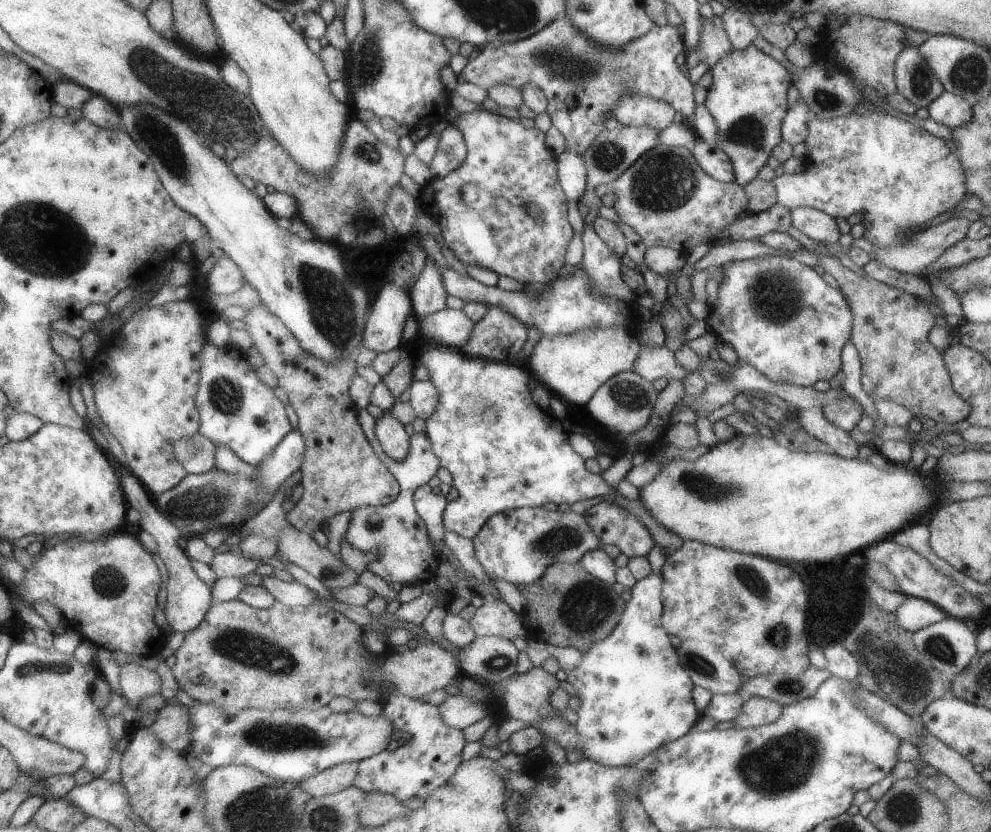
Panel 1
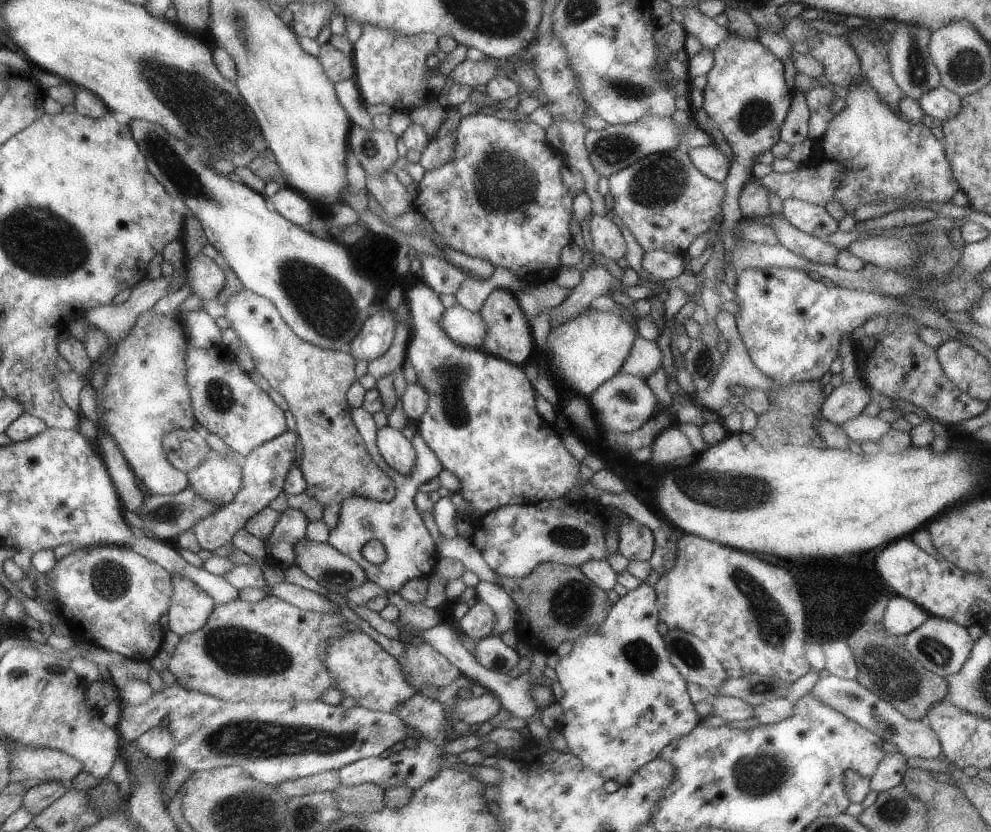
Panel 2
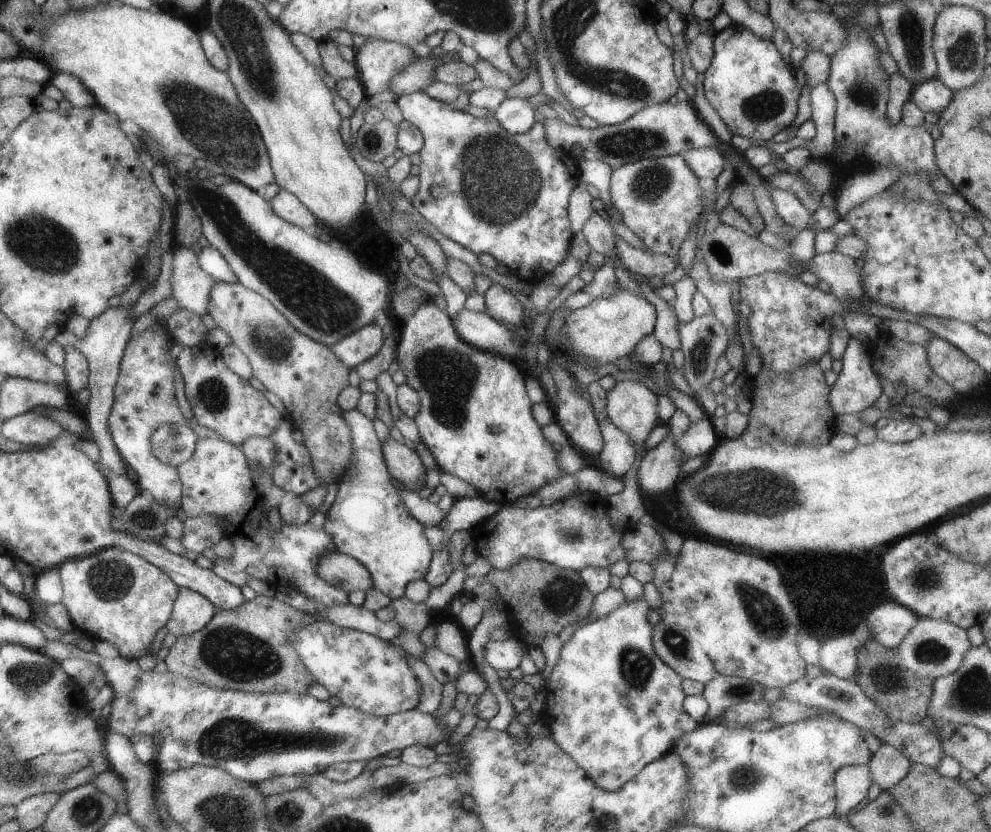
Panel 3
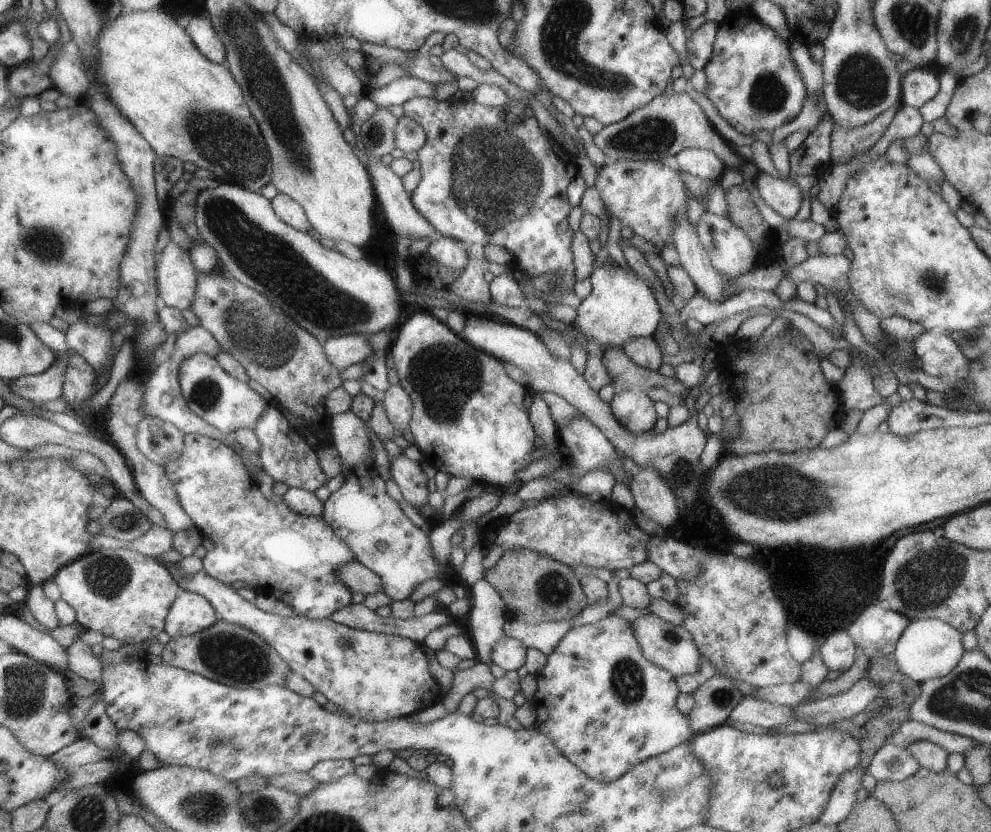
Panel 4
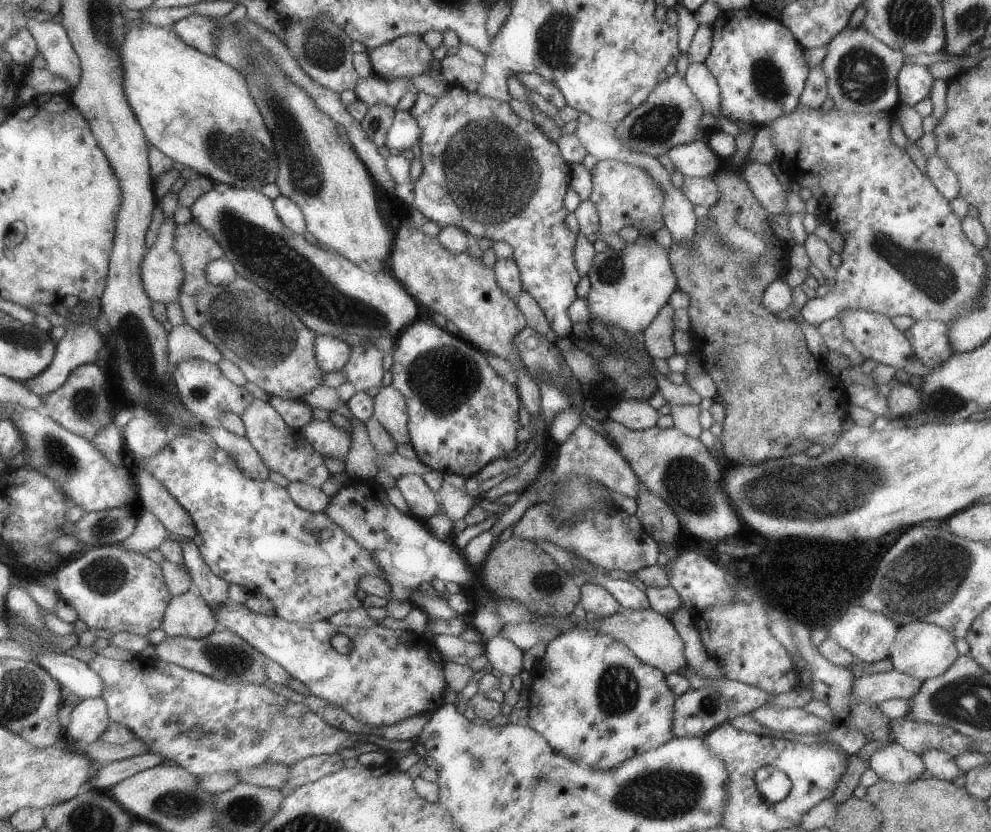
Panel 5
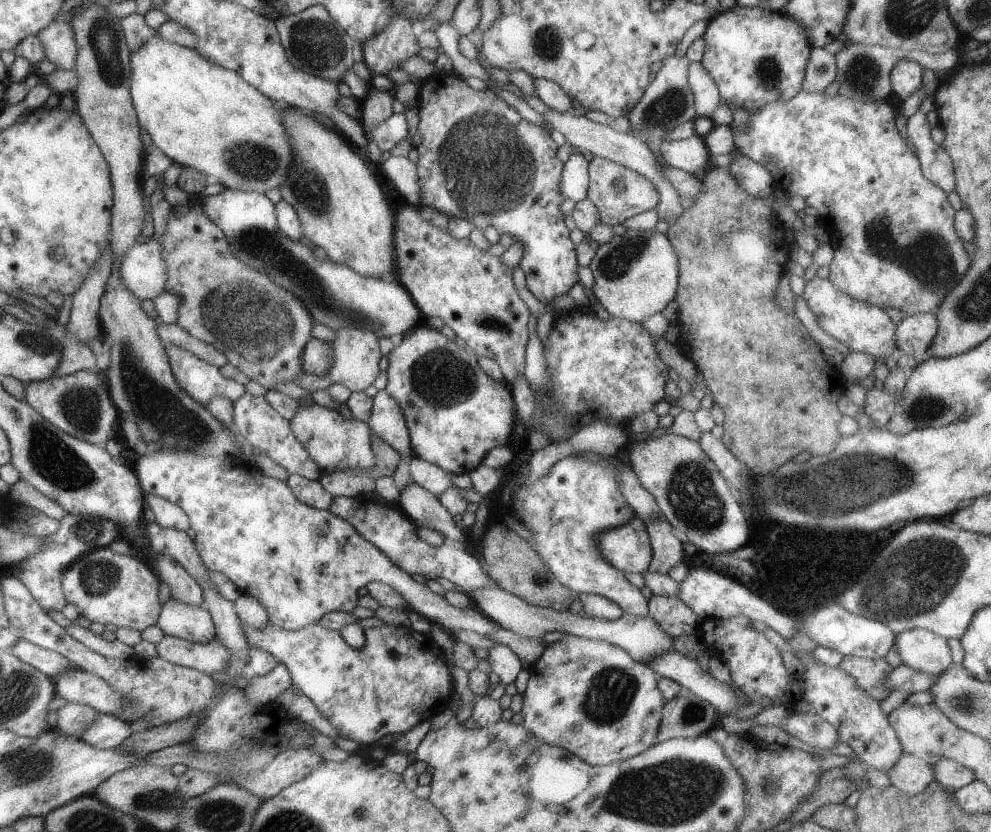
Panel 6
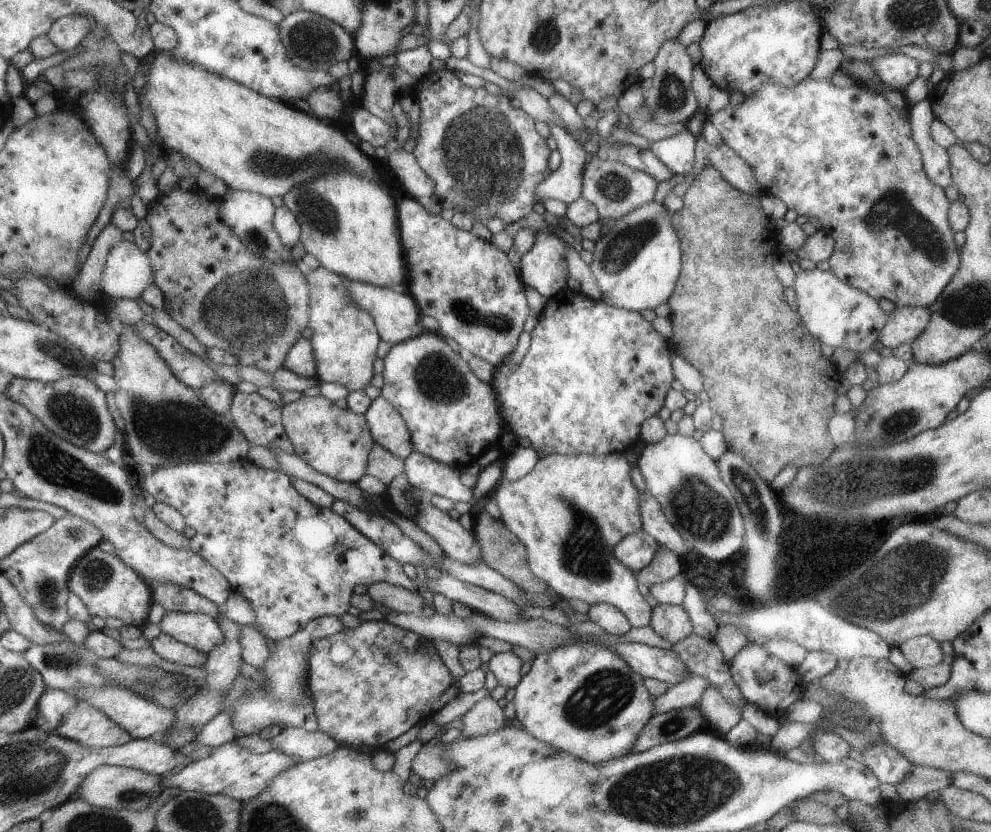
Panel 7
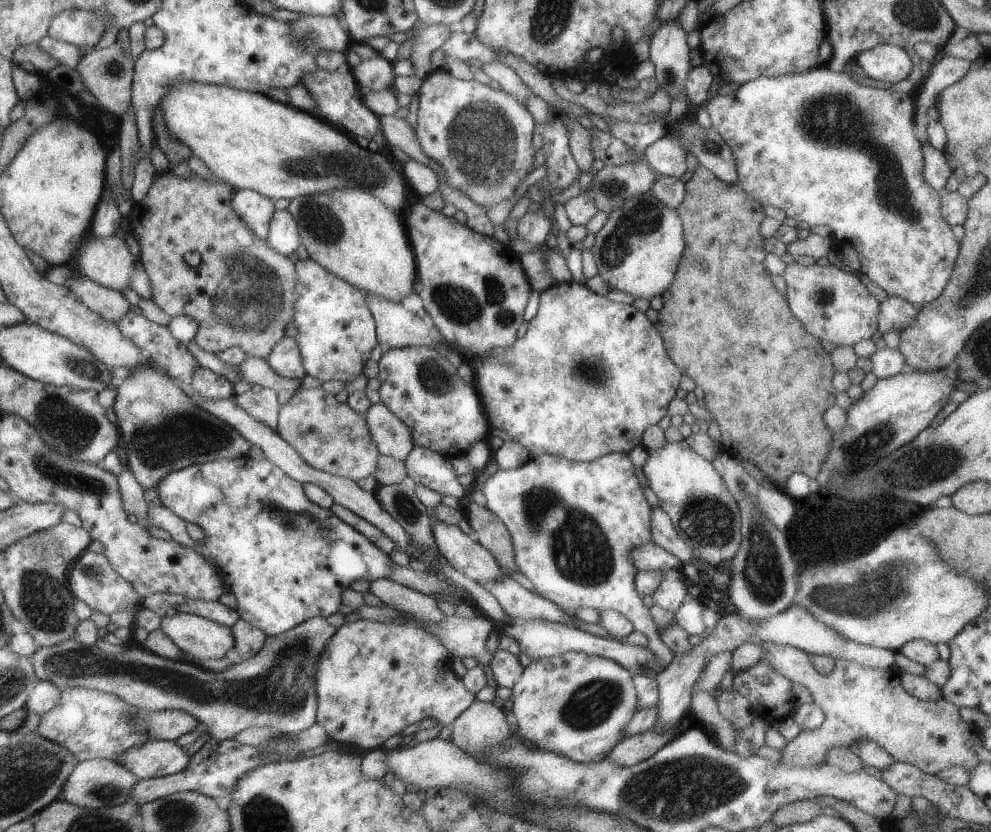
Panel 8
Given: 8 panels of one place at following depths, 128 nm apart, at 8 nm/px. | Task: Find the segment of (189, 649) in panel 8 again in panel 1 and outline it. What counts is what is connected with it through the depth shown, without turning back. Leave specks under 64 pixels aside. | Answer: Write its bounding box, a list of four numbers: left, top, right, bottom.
[120,468,214,633]

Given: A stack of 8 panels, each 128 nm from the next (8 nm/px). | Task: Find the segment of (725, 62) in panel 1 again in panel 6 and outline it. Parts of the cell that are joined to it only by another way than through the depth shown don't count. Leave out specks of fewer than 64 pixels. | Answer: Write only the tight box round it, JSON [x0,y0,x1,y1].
[702,5,812,114]

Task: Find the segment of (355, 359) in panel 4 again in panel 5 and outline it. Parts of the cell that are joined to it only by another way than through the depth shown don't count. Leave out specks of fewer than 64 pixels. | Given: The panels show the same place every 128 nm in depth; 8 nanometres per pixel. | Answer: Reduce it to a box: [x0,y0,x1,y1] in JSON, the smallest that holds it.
[315,335,353,373]

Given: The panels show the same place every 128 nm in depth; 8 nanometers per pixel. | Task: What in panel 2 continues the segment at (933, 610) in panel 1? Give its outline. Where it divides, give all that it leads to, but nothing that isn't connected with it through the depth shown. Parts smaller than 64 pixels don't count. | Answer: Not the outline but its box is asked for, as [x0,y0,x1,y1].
[882,596,930,636]

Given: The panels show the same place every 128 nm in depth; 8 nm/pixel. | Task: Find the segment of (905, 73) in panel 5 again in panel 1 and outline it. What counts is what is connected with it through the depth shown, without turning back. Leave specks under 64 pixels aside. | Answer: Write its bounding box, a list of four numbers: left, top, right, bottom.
[927,91,973,129]

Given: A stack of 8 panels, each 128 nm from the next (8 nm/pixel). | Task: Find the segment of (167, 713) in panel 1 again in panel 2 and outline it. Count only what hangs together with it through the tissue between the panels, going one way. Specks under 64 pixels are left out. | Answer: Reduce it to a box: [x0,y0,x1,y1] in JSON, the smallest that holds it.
[134,722,175,760]

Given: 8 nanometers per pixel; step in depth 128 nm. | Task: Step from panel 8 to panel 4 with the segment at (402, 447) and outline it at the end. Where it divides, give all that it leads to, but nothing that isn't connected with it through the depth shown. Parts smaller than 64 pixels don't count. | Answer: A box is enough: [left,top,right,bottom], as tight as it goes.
[381,384,413,434]

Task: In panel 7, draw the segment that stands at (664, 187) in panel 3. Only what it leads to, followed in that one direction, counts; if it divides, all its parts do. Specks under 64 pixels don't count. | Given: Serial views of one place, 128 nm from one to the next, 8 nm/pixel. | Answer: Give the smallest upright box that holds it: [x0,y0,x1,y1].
[582,155,659,220]

